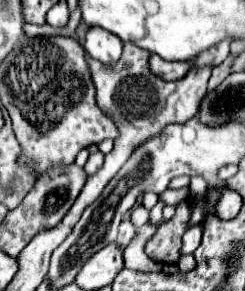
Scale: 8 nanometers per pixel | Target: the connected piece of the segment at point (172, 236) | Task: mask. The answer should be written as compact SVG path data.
M184 199L176 207L176 215L162 223L158 231L152 235L152 239L146 243L146 255L156 261L156 263L176 263L180 259L180 249L182 249L182 235L188 229L192 215L192 203Z

